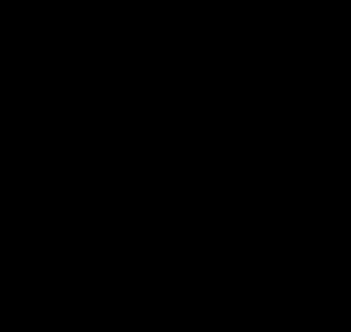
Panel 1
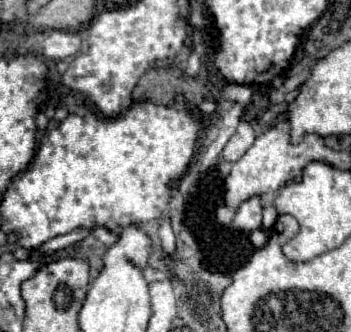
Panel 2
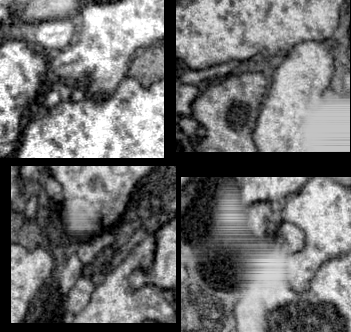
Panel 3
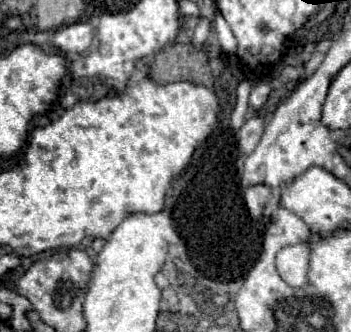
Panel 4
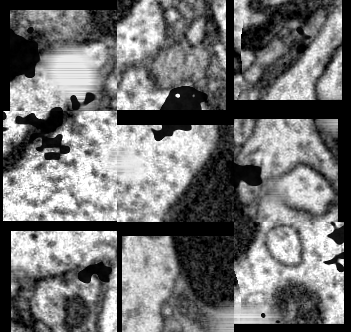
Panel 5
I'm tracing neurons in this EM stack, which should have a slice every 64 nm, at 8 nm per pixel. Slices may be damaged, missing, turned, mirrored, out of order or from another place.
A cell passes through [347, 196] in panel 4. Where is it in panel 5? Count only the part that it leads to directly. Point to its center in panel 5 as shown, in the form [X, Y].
[303, 187]

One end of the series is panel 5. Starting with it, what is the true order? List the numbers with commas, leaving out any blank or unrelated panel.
5, 4, 3, 2

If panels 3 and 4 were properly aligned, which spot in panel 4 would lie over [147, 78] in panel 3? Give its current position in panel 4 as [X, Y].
[159, 86]

